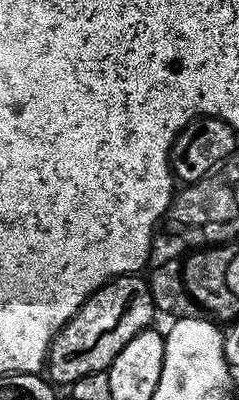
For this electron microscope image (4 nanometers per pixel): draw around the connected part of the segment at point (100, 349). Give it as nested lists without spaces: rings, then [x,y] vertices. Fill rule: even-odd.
[[[123,274],[120,278],[112,279],[95,290],[54,336],[46,359],[47,377],[56,384],[71,384],[90,372],[107,370],[114,356],[118,356],[118,352],[122,352],[122,348],[126,348],[126,344],[130,344],[138,332],[153,325],[152,317],[157,317],[157,314],[147,277]]]

